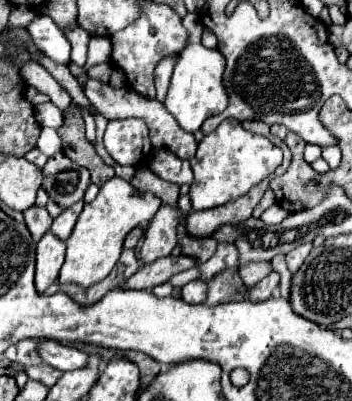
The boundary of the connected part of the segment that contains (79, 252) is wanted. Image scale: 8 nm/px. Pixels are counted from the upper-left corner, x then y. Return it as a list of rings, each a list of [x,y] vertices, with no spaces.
[[[113,177],[109,179],[99,195],[87,203],[75,223],[75,229],[71,237],[65,241],[67,243],[67,257],[63,263],[63,269],[59,273],[61,283],[75,283],[81,285],[83,289],[89,285],[95,285],[97,281],[105,279],[115,263],[119,261],[121,249],[123,249],[123,239],[133,227],[147,225],[151,217],[157,213],[159,201],[151,193],[139,193],[131,183]]]

